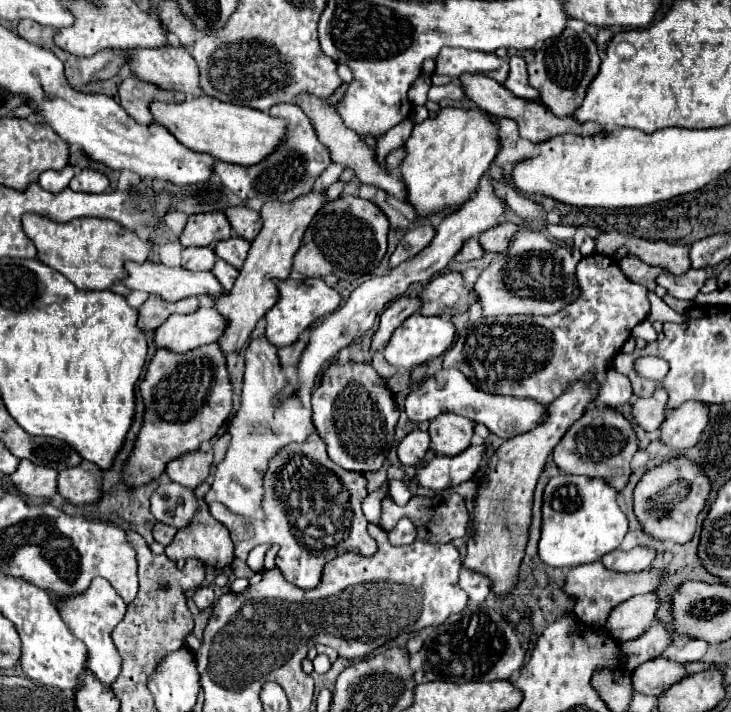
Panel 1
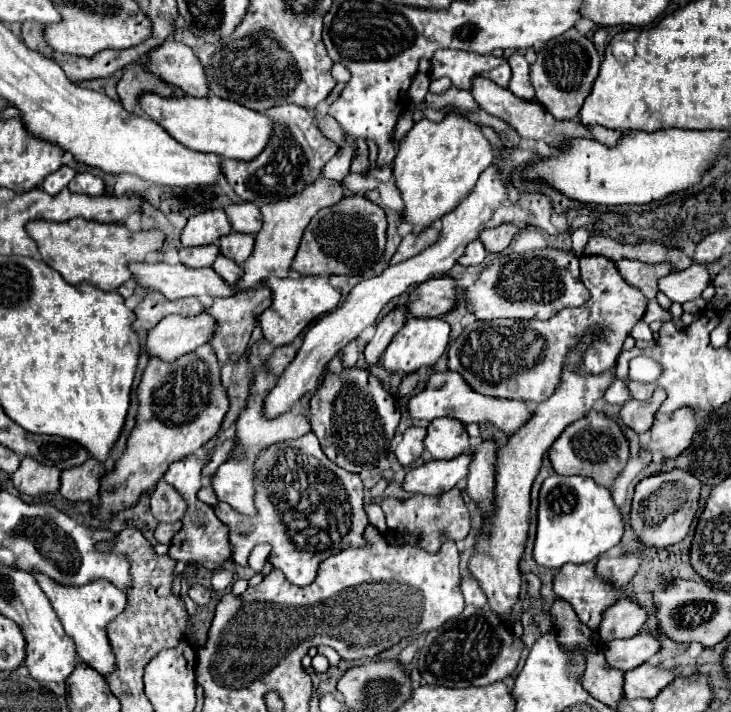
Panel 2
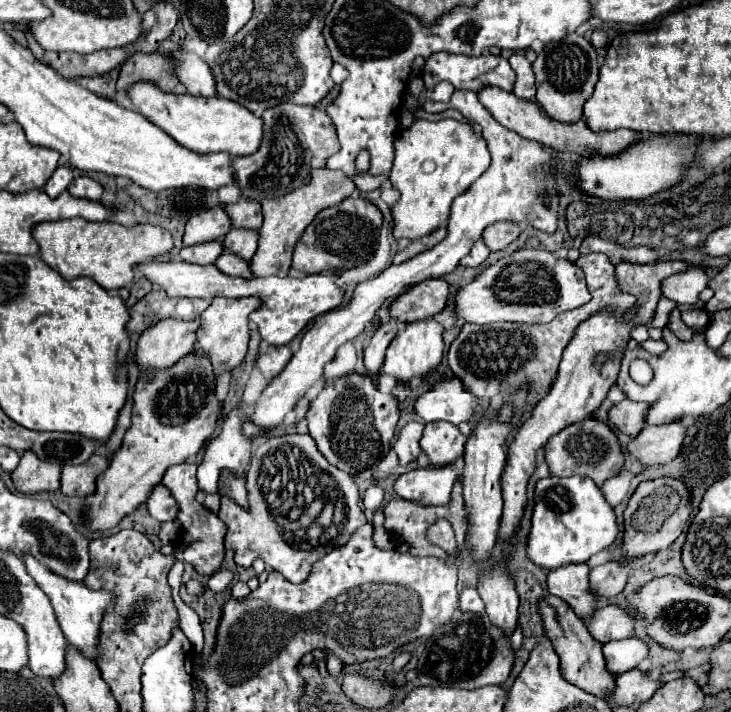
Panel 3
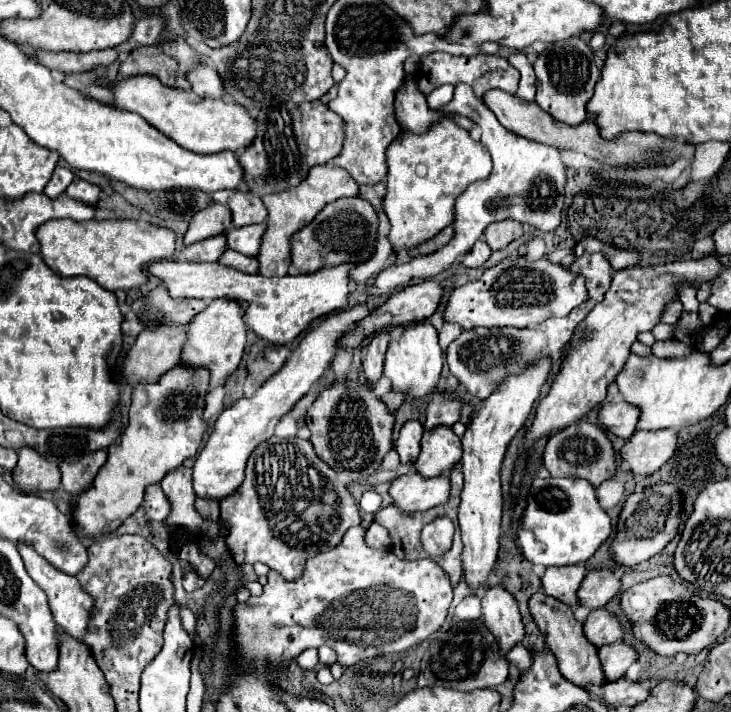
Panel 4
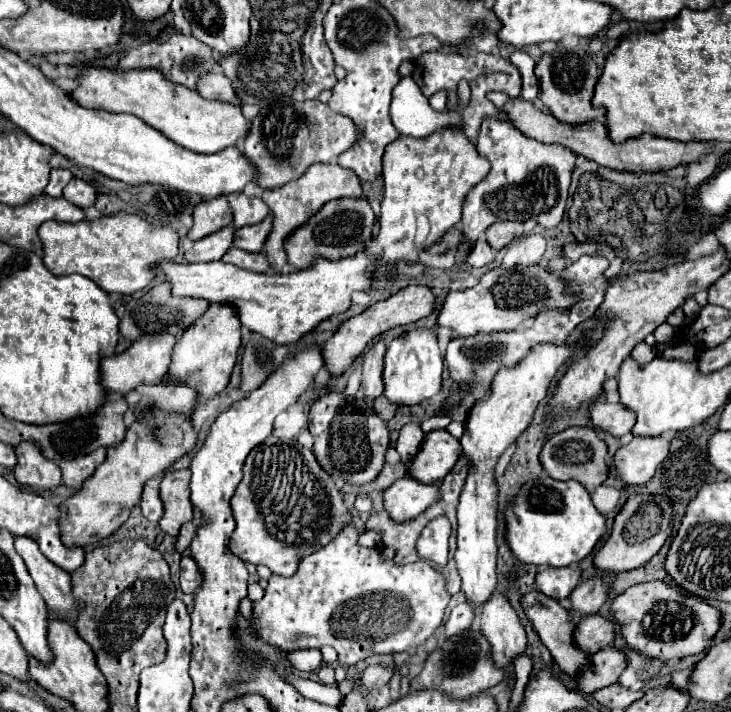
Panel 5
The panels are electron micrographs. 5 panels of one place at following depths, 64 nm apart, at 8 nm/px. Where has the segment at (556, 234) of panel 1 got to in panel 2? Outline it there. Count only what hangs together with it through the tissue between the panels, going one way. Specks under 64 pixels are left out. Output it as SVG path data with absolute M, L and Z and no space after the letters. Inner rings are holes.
M494 166L486 168L486 172L478 178L478 184L472 190L472 194L468 198L464 198L456 206L456 210L452 210L452 212L444 214L444 218L440 218L440 222L442 222L440 238L430 248L426 248L424 252L420 252L418 256L414 256L410 260L404 260L396 266L388 266L376 278L358 282L350 290L350 294L342 306L338 306L334 312L322 316L320 320L316 320L314 326L308 328L308 332L304 336L304 344L298 350L296 358L284 370L284 374L278 378L278 384L268 392L264 412L268 416L278 416L280 412L292 410L306 392L316 390L316 386L326 370L326 364L348 342L358 338L364 328L372 326L376 322L376 316L382 312L382 308L392 298L400 298L408 290L408 286L418 286L430 278L444 276L446 272L450 272L450 268L456 264L456 260L464 254L466 244L470 244L470 240L476 240L480 236L480 232L484 232L488 228L496 228L498 224L504 224L504 222L514 222L518 226L542 228L548 234L560 234L558 228L552 226L552 222L550 222L550 212L552 212L552 204L542 194L522 194L520 202L516 202L516 204L510 202L506 190L504 190L504 178L500 174L496 174Z

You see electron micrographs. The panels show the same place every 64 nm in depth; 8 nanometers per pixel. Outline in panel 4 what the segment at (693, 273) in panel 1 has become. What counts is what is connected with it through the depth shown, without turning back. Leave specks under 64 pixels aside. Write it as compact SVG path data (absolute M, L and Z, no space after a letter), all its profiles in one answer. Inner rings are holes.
M682 282L678 286L678 300L684 304L686 312L696 312L698 310L698 300L696 300L696 292L698 288L692 282Z

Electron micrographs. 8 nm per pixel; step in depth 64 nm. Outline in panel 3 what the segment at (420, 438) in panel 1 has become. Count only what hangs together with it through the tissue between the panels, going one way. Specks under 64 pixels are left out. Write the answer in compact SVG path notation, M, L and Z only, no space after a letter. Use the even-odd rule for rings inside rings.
M410 422L402 428L398 440L394 442L394 452L398 454L400 458L400 464L402 466L408 466L410 462L414 462L420 454L420 438L422 438L422 430L424 426L420 422Z

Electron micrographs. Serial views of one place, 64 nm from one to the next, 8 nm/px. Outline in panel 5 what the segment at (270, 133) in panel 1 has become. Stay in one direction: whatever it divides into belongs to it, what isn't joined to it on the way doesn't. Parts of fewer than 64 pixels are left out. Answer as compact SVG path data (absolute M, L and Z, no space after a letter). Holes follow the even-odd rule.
M84 66L84 74L78 78L78 88L72 92L72 96L76 102L88 108L134 114L160 130L166 138L172 138L186 150L200 154L216 154L228 146L236 146L238 140L246 138L250 132L250 122L242 116L238 104L204 100L196 90L188 90L164 80L160 70L120 72Z

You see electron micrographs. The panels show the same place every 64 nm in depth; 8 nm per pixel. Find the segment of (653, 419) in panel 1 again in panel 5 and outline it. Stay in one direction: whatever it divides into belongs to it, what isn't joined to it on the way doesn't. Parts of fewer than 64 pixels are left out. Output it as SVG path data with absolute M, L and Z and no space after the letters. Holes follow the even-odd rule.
M604 400L590 404L590 418L598 428L618 438L628 434L636 422L632 410L624 408L622 404L608 404Z

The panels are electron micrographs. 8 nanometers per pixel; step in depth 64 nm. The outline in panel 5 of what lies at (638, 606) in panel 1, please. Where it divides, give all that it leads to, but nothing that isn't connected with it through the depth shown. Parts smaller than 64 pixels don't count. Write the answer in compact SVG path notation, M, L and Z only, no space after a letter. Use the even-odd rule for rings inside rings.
M588 614L576 628L576 644L588 654L610 646L616 638L616 624L600 614Z

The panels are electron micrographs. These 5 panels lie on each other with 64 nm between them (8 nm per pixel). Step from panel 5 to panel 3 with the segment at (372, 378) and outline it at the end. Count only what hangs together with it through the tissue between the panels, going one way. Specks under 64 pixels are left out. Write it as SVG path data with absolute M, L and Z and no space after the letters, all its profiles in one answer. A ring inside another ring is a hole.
M390 318L388 322L382 322L378 326L370 344L364 348L364 364L370 370L370 374L378 374L378 370L384 362L384 352L386 352L388 344L392 342L392 338L396 336L396 332L398 332L398 320Z

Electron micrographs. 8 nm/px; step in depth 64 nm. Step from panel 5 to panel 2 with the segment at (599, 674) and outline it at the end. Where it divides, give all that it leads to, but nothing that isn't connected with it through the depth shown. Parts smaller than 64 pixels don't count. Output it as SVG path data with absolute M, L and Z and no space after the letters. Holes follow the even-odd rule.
M640 632L628 640L612 640L604 648L604 656L612 668L632 670L650 658L654 658L662 648L662 642L652 632Z

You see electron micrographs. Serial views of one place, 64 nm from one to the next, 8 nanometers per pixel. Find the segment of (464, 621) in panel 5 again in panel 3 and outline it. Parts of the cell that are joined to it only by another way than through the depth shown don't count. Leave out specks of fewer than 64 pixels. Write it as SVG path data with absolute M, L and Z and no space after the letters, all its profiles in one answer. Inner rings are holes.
M464 588L460 592L460 612L482 612L484 602L478 596L476 588Z

